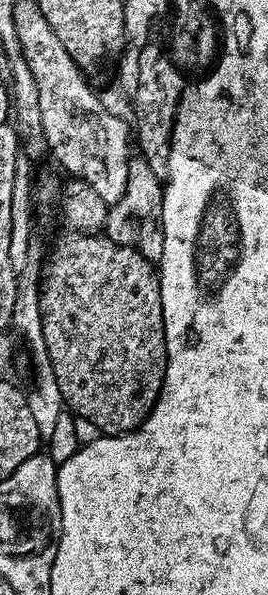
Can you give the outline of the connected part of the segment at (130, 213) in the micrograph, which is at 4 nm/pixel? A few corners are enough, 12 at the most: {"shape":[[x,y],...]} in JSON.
{"shape":[[140,156],[108,207],[104,237],[163,256],[162,179]]}

